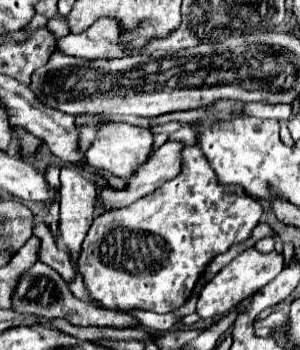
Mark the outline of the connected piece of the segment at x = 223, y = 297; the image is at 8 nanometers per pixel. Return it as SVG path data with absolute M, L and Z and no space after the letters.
M254 246L244 248L228 266L224 266L212 280L212 286L204 286L200 292L200 302L198 302L198 316L200 318L214 318L214 316L224 316L230 308L234 308L240 300L246 296L256 294L264 284L268 284L276 274L280 274L280 268L284 268L284 258L278 252L262 254Z

